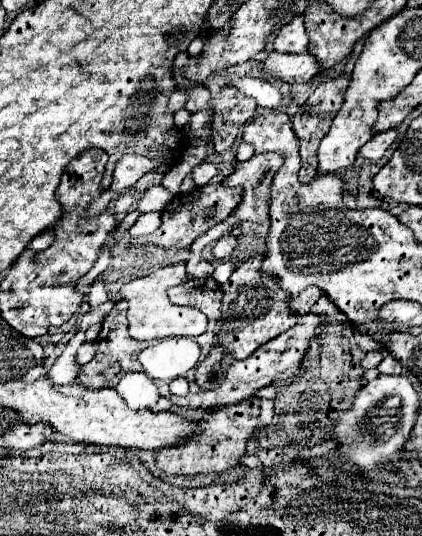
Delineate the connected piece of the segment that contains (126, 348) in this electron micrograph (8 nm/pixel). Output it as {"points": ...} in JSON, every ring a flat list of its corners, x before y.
{"points":[[120,302,118,305,114,305,114,309,106,315,100,335,98,335,98,353,92,357,92,361,88,361,82,367,82,371,74,379,78,385,86,383,88,389,90,387,96,389,100,371,104,367,108,367,110,363,120,363,122,373,142,371,142,367,138,363,138,355,146,347,146,343,134,341,128,335,127,309,127,303]]}

